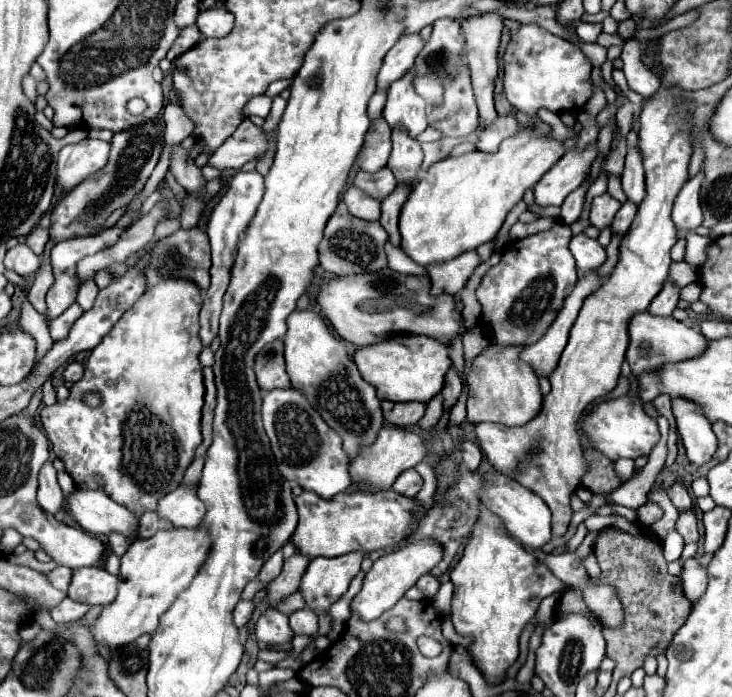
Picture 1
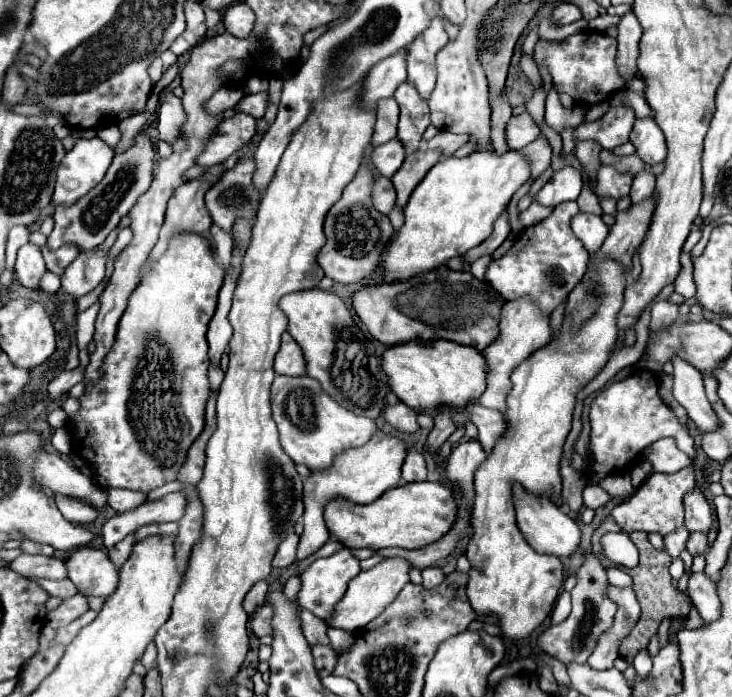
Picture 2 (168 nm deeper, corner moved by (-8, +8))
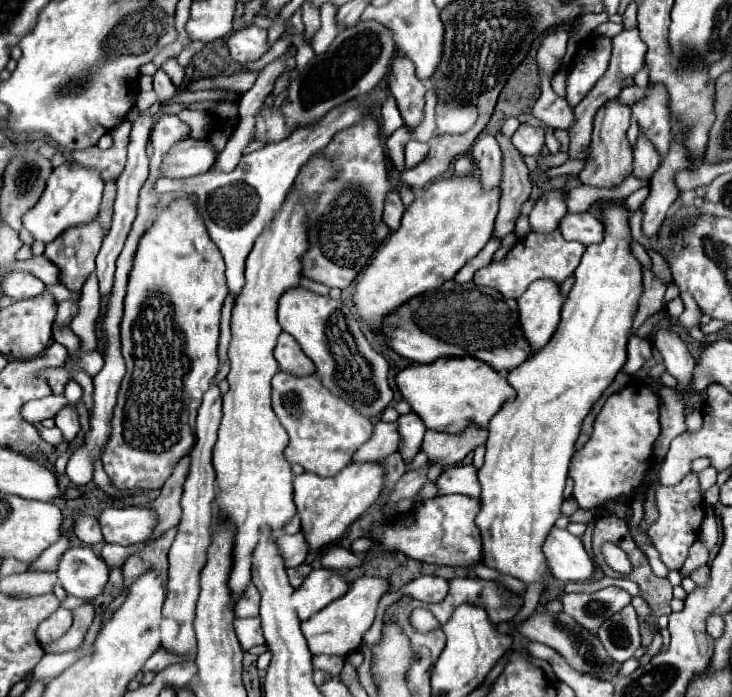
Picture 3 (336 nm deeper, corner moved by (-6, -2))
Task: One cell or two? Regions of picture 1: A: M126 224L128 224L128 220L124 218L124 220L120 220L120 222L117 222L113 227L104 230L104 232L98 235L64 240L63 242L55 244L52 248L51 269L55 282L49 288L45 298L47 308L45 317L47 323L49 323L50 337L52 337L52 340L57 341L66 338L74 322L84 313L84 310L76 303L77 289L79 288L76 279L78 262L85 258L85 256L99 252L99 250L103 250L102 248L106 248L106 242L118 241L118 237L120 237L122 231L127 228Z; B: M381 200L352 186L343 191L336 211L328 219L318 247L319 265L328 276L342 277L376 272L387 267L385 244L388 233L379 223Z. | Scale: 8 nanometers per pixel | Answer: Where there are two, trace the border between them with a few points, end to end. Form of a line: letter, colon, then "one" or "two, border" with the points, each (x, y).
A: two, border (75, 303), (72, 303), (61, 314), (48, 322)
B: two, border (341, 201), (352, 215), (361, 219), (378, 221)

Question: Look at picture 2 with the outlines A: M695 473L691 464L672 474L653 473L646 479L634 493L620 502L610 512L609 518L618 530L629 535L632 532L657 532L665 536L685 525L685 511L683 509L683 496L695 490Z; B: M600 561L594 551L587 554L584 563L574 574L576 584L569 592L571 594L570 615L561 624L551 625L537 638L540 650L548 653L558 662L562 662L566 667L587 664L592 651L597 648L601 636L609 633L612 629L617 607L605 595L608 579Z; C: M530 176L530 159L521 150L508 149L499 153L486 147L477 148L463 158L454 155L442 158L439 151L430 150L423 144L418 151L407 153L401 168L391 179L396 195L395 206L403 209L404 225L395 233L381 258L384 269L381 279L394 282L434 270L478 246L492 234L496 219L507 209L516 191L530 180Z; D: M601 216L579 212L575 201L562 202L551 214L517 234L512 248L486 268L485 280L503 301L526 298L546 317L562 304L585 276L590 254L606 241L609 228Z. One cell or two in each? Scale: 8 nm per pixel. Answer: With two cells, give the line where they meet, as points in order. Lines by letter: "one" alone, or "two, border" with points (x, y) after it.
A: one
B: one
C: two, border (441, 157), (411, 191), (403, 208)
D: two, border (579, 213), (571, 220), (570, 227), (575, 237), (590, 253)

